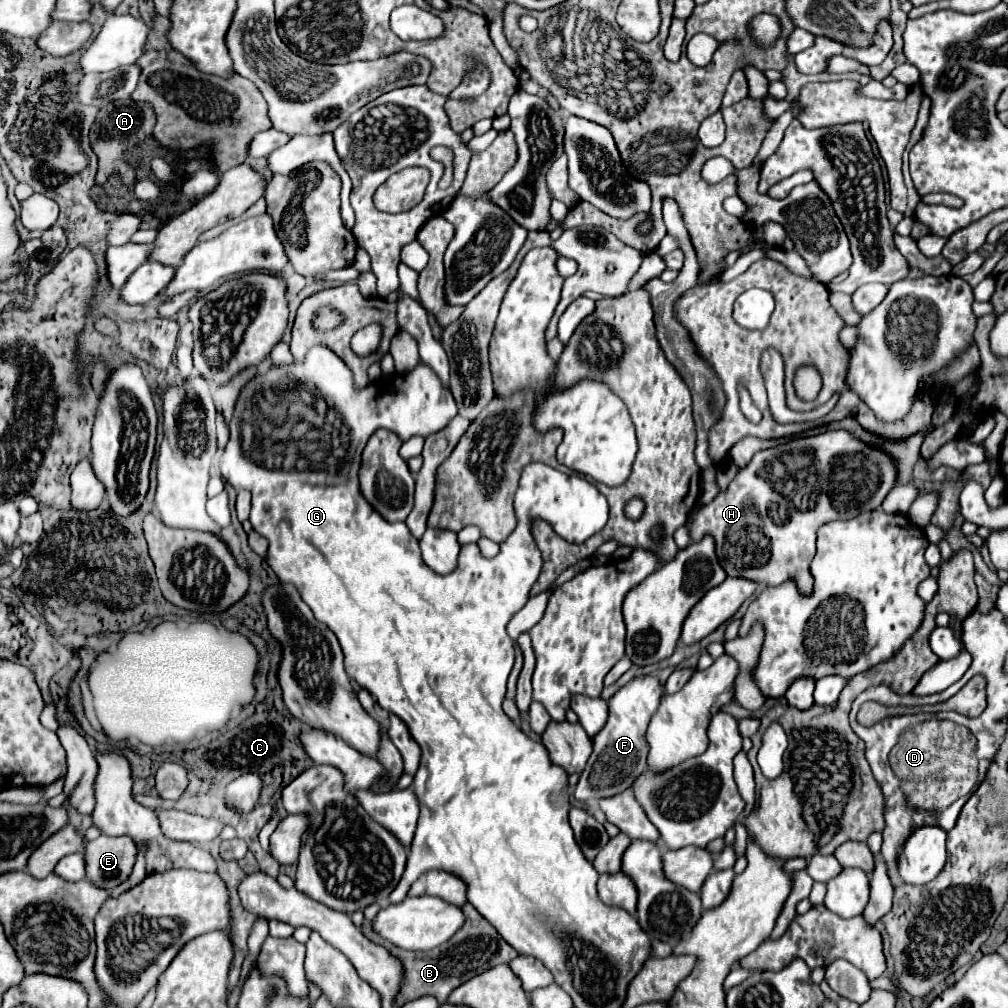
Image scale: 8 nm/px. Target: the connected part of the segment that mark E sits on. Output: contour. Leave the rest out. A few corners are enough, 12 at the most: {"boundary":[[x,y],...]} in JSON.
{"boundary":[[101,835],[85,847],[87,877],[105,889],[127,881],[131,837]]}

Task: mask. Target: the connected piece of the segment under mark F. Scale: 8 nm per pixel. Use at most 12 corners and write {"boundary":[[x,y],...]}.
{"boundary":[[637,677],[609,719],[575,789],[613,797],[647,769],[645,733],[663,685]]}

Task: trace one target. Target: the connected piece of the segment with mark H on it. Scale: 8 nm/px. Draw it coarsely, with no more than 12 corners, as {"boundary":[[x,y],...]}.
{"boundary":[[845,429],[759,451],[689,513],[729,577],[811,589],[817,529],[897,461]]}

